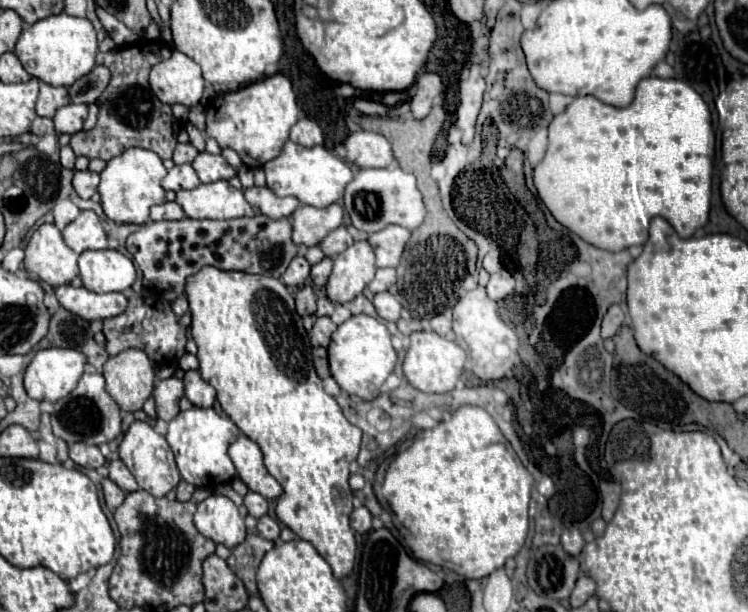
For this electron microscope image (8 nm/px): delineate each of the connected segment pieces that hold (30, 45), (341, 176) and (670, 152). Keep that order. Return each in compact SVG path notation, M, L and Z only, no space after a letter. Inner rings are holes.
M61 12L57 16L37 20L25 28L17 40L15 54L33 78L39 78L51 86L71 86L95 66L97 32L87 18L75 18Z
M287 140L277 158L263 164L263 172L267 176L267 188L277 196L295 196L301 204L311 204L317 208L325 208L343 198L345 186L353 180L353 170L345 160L333 156L325 146L305 148Z
M649 76L643 78L637 86L637 94L635 100L625 106L625 108L615 108L609 104L603 104L601 100L597 100L595 96L577 96L565 112L557 114L553 118L553 122L549 124L549 148L545 158L535 166L535 174L533 174L533 182L537 188L539 198L545 202L545 206L549 208L549 212L555 216L555 220L559 224L563 224L565 228L569 228L571 232L579 234L585 242L607 250L607 252L619 252L625 250L629 246L637 246L637 244L645 244L647 242L647 230L649 230L649 222L655 216L665 218L681 238L691 238L693 232L701 226L707 224L709 220L709 206L712 195L712 174L713 174L713 156L715 152L715 134L711 124L711 114L707 104L703 102L703 98L685 82L669 78L657 78L657 76Z

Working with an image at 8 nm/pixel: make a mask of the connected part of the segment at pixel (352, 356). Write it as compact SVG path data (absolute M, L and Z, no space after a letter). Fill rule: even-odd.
M357 314L351 316L333 332L329 344L329 366L333 378L347 394L355 394L371 402L373 398L377 398L383 382L393 372L395 362L397 362L397 352L391 344L391 334L387 326L377 318L371 318L367 314Z

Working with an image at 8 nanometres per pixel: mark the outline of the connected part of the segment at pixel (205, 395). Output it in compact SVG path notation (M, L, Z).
M197 370L185 372L185 396L201 408L211 408L215 404L215 390L201 378Z

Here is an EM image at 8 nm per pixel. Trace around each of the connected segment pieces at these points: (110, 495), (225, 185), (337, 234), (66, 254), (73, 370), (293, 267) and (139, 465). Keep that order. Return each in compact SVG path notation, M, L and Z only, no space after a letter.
M103 478L101 486L103 486L103 496L105 496L107 508L109 510L115 510L125 500L125 492L111 478Z
M227 180L201 184L193 190L179 190L177 202L189 218L231 220L239 216L253 216L241 190L235 190Z
M339 226L337 230L329 232L323 242L319 244L321 250L325 252L325 256L335 256L335 254L341 254L347 246L353 244L353 238L349 236L349 232L345 230L345 226Z
M41 224L25 246L25 268L51 286L81 286L77 254L63 242L55 224Z
M39 350L25 370L25 390L35 400L57 402L77 386L85 364L87 358L79 350Z
M299 254L299 256L293 258L293 262L289 264L289 268L281 276L281 280L285 282L285 286L291 286L291 288L301 286L307 280L307 276L309 276L309 268L311 268L309 262Z
M133 422L129 426L129 430L125 432L121 444L119 444L119 458L125 462L125 466L129 468L129 472L135 476L139 488L151 492L153 496L165 496L167 492L171 492L179 480L181 474L177 470L173 452L165 440L165 436L161 436L159 432L153 430L153 426L149 426L147 422Z

